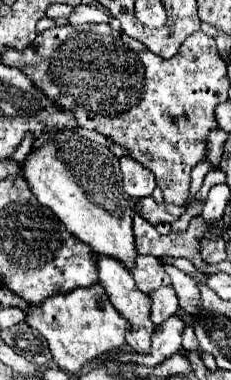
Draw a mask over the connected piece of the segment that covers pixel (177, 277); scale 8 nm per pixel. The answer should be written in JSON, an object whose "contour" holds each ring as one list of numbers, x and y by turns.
{"contour":[[163,266,163,268,171,278,171,286,177,294,181,310,185,310,189,314,195,314,195,310,199,308,199,288,195,286,195,282,175,266]]}

